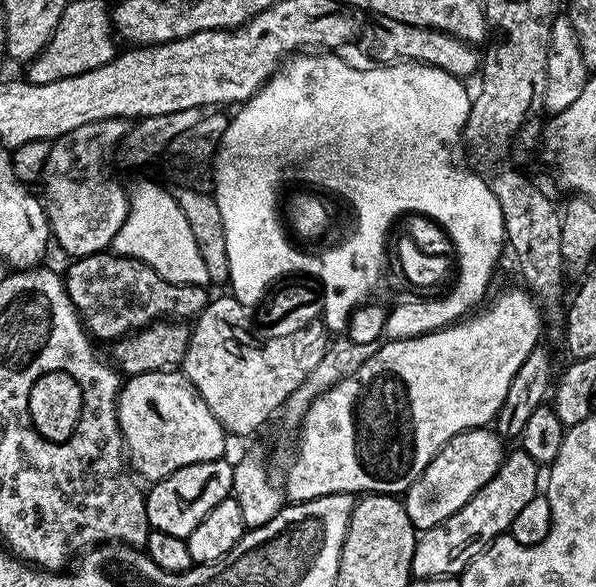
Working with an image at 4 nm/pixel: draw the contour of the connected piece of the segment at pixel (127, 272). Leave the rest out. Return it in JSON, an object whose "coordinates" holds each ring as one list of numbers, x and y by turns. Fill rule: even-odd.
{"coordinates":[[107,250,79,256,69,263,70,269,64,272,66,293,86,331,99,341,112,342,158,321,193,321,208,303,207,289,203,285,168,282,160,278,152,266,133,260,131,256,120,256]]}

